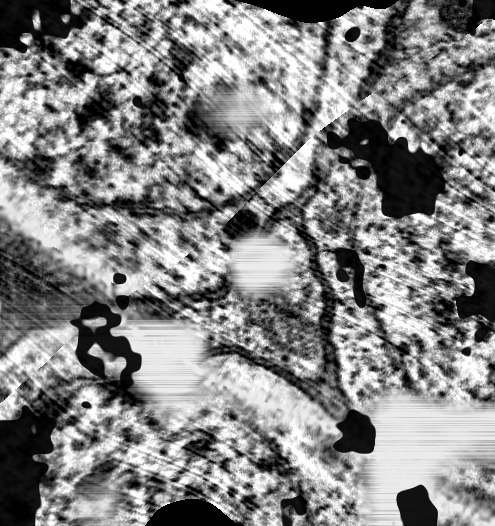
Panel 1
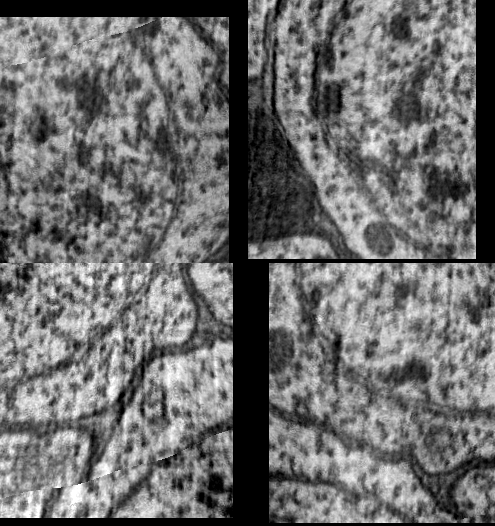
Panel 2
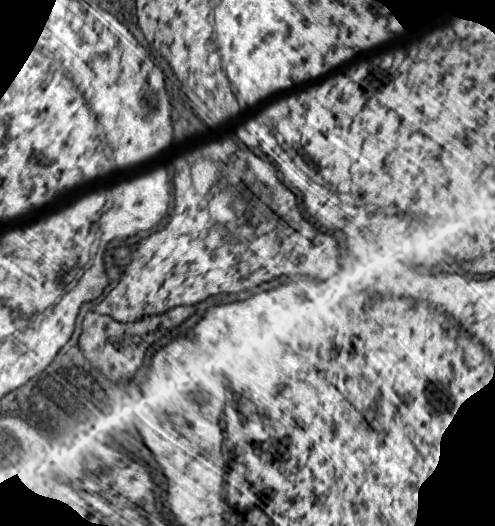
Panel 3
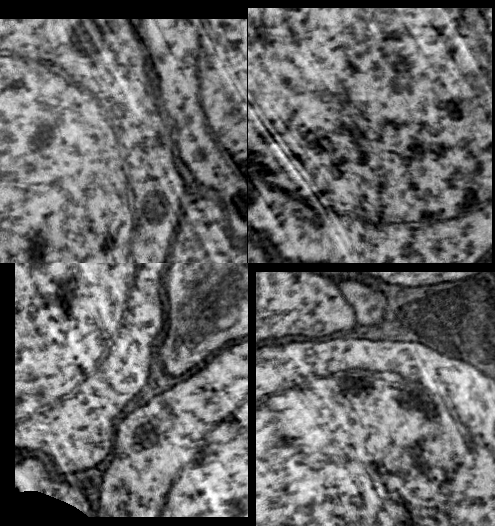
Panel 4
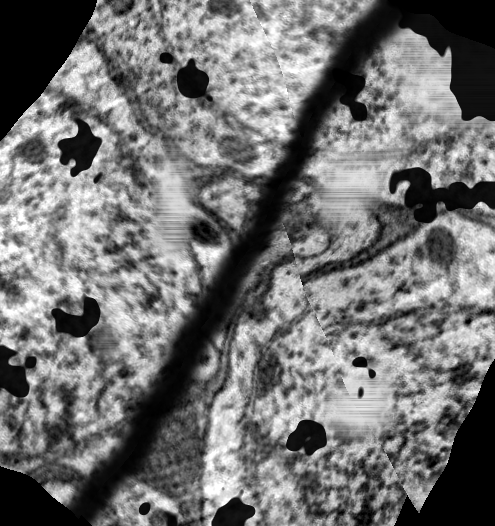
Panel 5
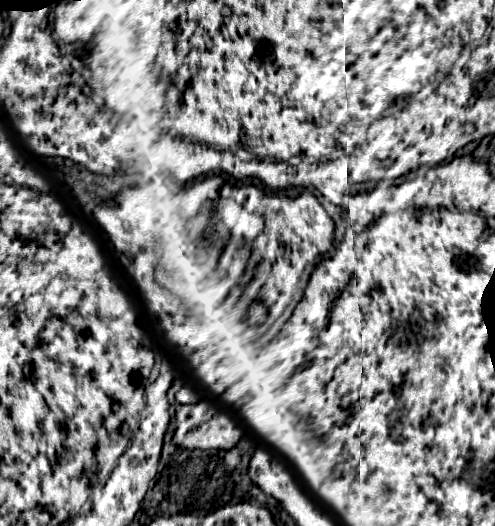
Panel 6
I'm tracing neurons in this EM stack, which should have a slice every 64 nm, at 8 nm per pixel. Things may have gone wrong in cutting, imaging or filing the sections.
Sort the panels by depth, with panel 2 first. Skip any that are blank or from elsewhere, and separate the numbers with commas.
2, 1, 4, 5, 3, 6

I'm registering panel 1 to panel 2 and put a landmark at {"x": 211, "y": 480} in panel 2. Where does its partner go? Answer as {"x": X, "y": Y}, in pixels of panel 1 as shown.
{"x": 261, "y": 501}

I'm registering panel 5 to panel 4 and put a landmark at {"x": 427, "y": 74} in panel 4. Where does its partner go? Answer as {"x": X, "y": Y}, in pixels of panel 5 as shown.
{"x": 3, "y": 307}

